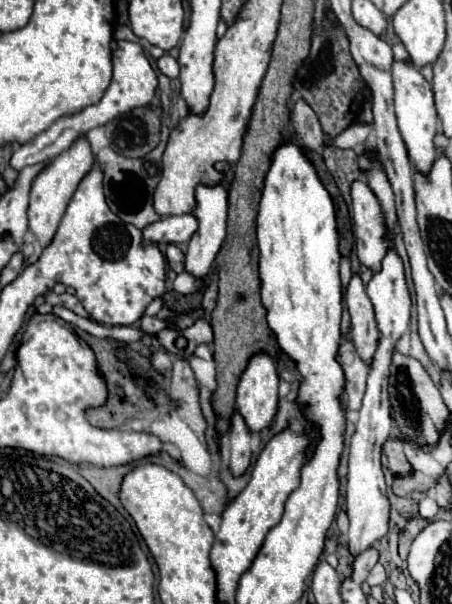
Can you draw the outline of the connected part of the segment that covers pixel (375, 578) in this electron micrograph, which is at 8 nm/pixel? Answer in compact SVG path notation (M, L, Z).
M378 563L372 571L370 571L370 575L368 575L368 585L370 587L374 587L374 585L382 585L384 581L386 581L386 571L384 571L384 567Z

